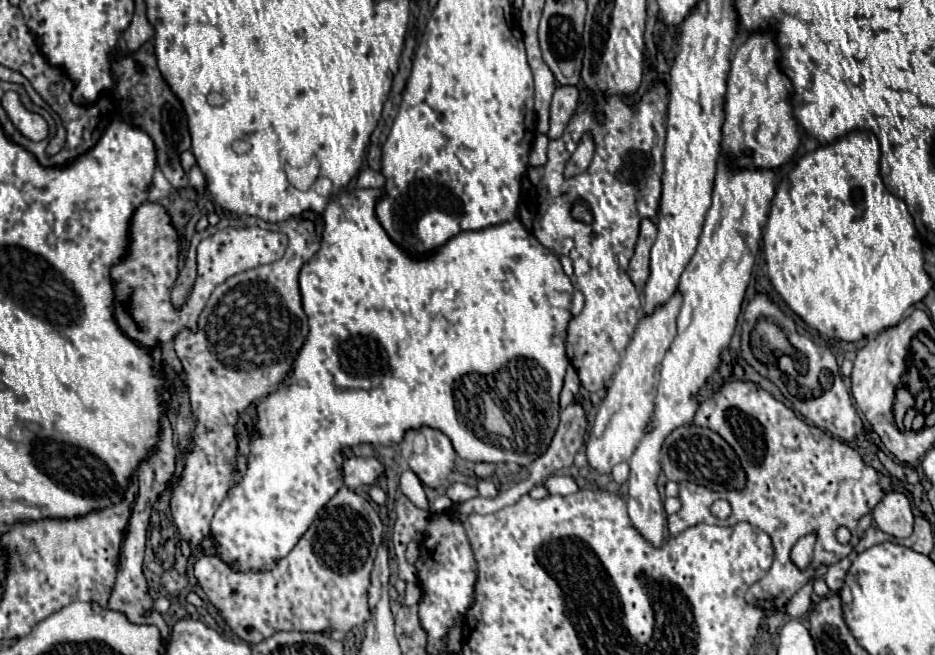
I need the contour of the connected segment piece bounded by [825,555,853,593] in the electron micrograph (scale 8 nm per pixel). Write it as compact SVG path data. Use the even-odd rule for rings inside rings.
M851 555L851 557L845 557L845 559L841 559L839 563L835 563L835 565L829 567L829 571L827 571L827 575L825 575L825 583L827 583L829 591L837 593L837 591L841 589L843 579L845 579L845 573L847 573L847 569L849 569L849 565L851 565L851 559L853 559L853 555Z

